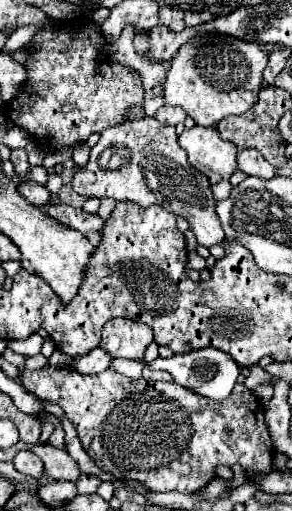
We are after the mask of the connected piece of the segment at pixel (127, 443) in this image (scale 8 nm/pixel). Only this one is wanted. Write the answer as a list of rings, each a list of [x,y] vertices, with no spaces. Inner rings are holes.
[[[44,366],[34,372],[24,370],[22,384],[38,398],[50,400],[64,410],[66,418],[74,424],[84,450],[102,472],[116,478],[140,480],[150,490],[178,490],[182,494],[192,494],[216,478],[218,464],[230,468],[238,464],[246,474],[270,474],[272,470],[274,444],[268,426],[264,424],[264,406],[244,384],[236,384],[234,394],[222,402],[202,398],[176,382],[146,382],[144,378],[130,380],[114,370],[84,376],[72,368]]]

